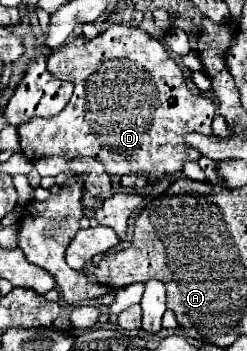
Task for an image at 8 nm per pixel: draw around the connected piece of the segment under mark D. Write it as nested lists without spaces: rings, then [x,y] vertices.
[[[111,25],[95,41],[85,41],[79,35],[49,55],[47,71],[57,79],[71,81],[75,89],[67,107],[53,119],[31,119],[17,127],[21,151],[29,161],[55,155],[65,159],[97,157],[113,177],[145,175],[155,179],[163,173],[179,173],[185,161],[201,157],[183,143],[183,135],[189,131],[211,135],[215,105],[187,89],[183,71],[149,33]]]

